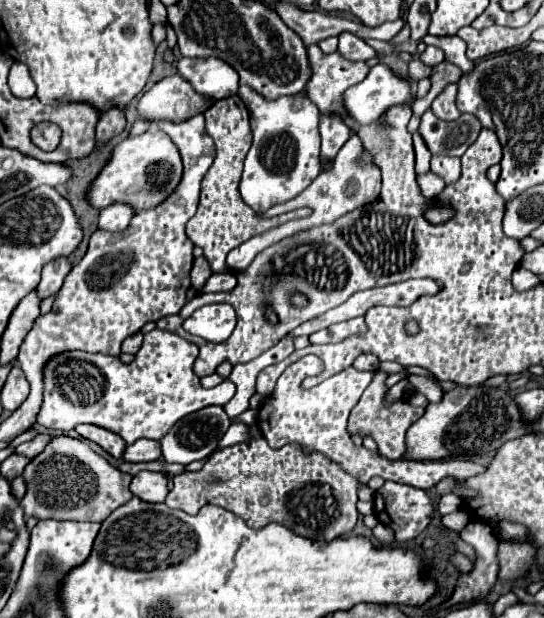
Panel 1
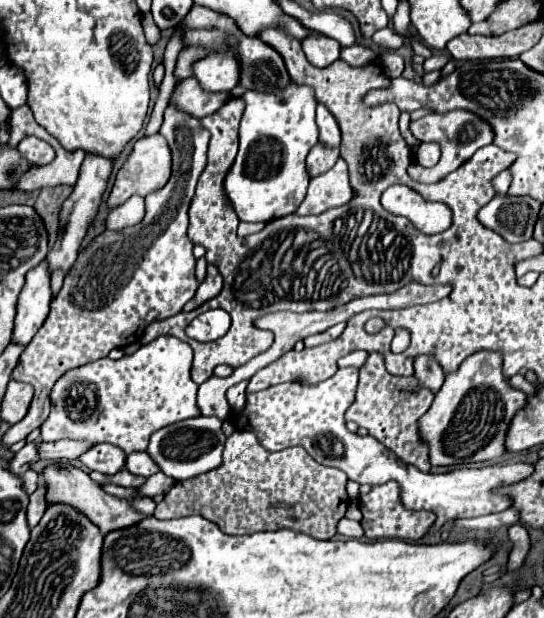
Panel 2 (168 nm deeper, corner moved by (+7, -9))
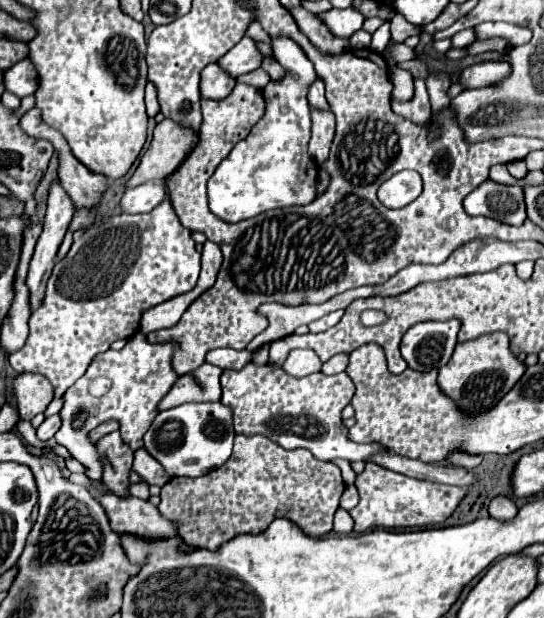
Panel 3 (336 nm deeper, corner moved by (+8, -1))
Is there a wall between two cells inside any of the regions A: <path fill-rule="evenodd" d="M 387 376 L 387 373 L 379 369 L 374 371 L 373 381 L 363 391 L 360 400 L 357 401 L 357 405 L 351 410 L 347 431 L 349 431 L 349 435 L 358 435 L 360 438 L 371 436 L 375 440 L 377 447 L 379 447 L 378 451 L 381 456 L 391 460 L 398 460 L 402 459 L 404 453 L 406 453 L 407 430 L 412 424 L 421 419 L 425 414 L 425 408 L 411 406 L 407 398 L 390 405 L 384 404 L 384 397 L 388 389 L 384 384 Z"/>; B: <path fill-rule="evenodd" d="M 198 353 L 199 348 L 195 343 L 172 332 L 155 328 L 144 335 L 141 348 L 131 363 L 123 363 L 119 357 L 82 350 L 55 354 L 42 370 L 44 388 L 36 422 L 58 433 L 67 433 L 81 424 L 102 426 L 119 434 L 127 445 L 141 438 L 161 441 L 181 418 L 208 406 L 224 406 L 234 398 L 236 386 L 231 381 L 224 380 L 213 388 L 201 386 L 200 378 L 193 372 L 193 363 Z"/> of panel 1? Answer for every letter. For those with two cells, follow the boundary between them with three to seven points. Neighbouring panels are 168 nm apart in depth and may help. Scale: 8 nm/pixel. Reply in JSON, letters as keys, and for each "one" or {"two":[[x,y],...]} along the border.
{"A":"one","B":"one"}

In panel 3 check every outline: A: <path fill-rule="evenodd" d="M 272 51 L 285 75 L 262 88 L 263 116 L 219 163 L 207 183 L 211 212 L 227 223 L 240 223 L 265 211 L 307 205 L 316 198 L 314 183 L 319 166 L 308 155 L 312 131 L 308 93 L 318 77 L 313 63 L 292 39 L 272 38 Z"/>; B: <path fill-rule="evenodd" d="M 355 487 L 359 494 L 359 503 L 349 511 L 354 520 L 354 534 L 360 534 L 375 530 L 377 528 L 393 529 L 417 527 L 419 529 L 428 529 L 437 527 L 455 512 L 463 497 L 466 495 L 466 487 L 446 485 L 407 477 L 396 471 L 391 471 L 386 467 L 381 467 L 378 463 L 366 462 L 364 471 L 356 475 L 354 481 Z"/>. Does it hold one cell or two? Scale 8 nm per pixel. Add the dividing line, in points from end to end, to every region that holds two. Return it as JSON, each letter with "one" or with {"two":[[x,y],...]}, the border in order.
{"A":"one","B":"one"}

